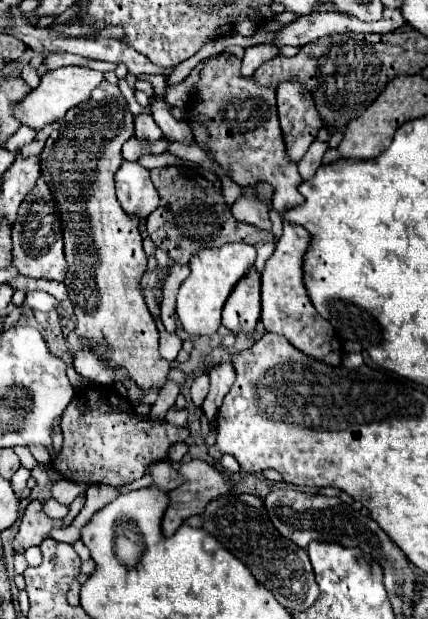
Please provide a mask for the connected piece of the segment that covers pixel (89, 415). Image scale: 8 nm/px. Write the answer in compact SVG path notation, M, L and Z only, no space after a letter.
M89 385L77 393L77 397L67 405L63 419L63 449L59 455L53 453L53 467L67 475L69 481L107 483L123 485L141 479L149 465L165 461L171 445L185 441L187 427L179 429L169 423L151 425L133 413L127 399L115 393L111 385Z

